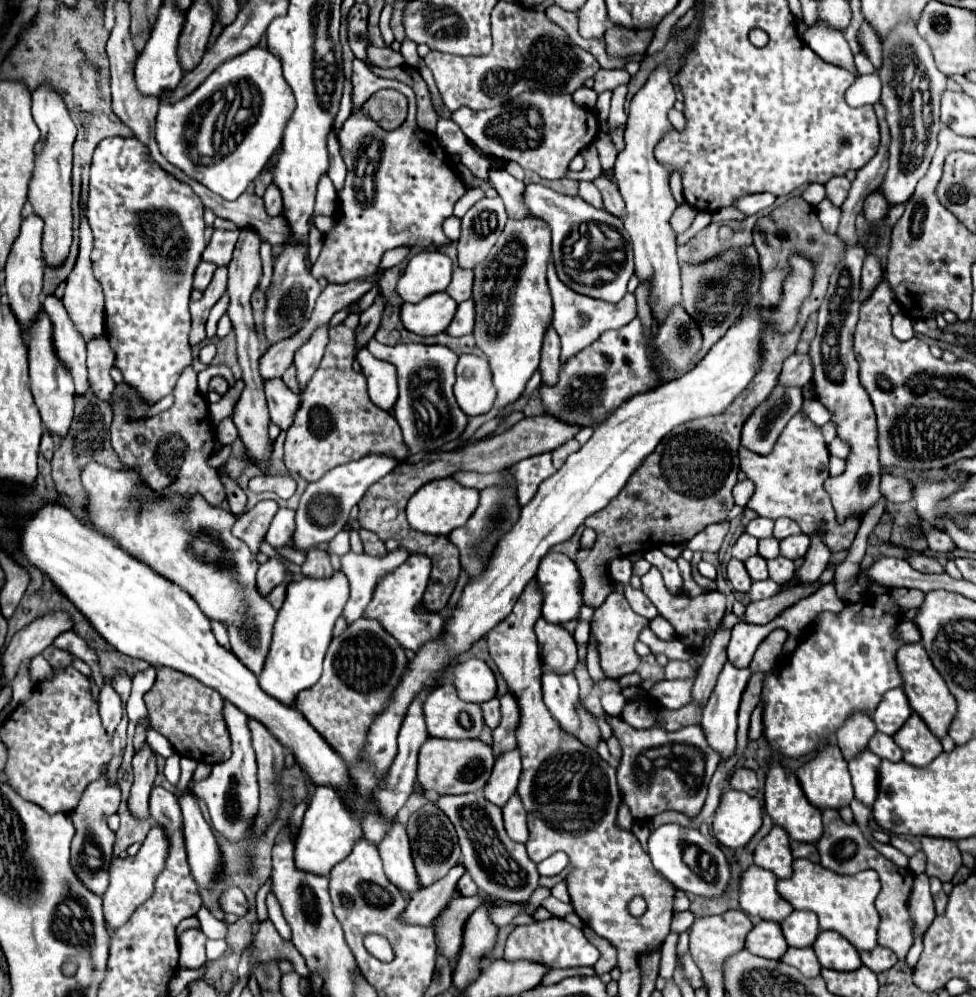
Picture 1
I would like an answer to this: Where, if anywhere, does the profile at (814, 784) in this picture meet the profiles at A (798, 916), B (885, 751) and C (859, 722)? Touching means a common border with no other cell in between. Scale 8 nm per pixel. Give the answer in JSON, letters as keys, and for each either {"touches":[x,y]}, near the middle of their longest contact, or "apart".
{"A":"apart","B":"apart","C":{"touches":[841,751]}}

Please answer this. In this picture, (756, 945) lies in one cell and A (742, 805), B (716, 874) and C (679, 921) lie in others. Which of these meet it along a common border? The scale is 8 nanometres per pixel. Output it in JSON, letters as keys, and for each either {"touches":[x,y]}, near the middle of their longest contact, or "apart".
{"A":"apart","B":"apart","C":"apart"}

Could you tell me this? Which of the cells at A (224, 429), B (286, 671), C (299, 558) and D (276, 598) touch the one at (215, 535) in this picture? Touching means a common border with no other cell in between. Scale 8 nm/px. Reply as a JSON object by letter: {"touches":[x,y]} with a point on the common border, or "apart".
{"A":"apart","B":{"touches":[270,642]},"C":"apart","D":{"touches":[271,605]}}

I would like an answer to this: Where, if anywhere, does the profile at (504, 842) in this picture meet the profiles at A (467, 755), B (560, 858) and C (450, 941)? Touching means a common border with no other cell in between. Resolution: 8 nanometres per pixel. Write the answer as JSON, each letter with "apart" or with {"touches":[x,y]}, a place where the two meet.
{"A":{"touches":[458,794]},"B":{"touches":[537,871]},"C":{"touches":[494,896]}}

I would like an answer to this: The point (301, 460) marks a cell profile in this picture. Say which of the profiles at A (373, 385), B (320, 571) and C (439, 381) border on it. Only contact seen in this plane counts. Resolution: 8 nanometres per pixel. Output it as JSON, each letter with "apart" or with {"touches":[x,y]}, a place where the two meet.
{"A":{"touches":[368,394]},"B":"apart","C":{"touches":[401,432]}}

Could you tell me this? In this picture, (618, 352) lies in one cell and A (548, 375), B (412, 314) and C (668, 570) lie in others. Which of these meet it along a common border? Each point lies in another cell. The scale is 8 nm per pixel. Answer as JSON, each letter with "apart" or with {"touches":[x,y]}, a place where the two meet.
{"A":{"touches":[558,378]},"B":"apart","C":"apart"}

